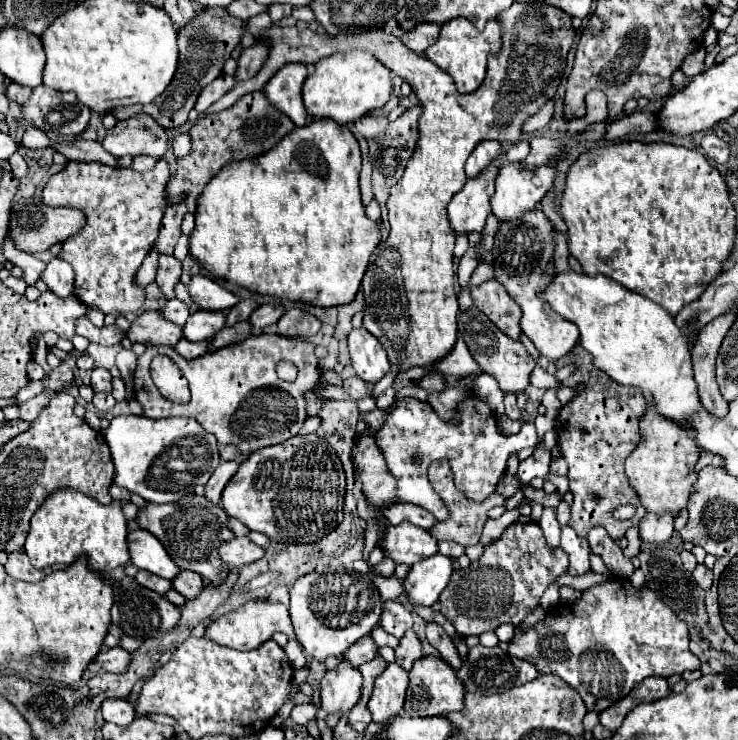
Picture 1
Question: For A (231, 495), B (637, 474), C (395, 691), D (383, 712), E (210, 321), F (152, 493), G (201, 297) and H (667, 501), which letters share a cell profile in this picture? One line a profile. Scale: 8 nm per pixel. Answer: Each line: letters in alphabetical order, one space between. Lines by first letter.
A
B H
C D
E
F
G

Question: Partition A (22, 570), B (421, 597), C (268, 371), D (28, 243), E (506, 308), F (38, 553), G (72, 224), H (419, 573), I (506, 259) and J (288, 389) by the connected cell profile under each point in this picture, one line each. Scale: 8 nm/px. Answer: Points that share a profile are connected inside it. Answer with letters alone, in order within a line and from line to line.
A
B H
C J
D G
E
F
I

